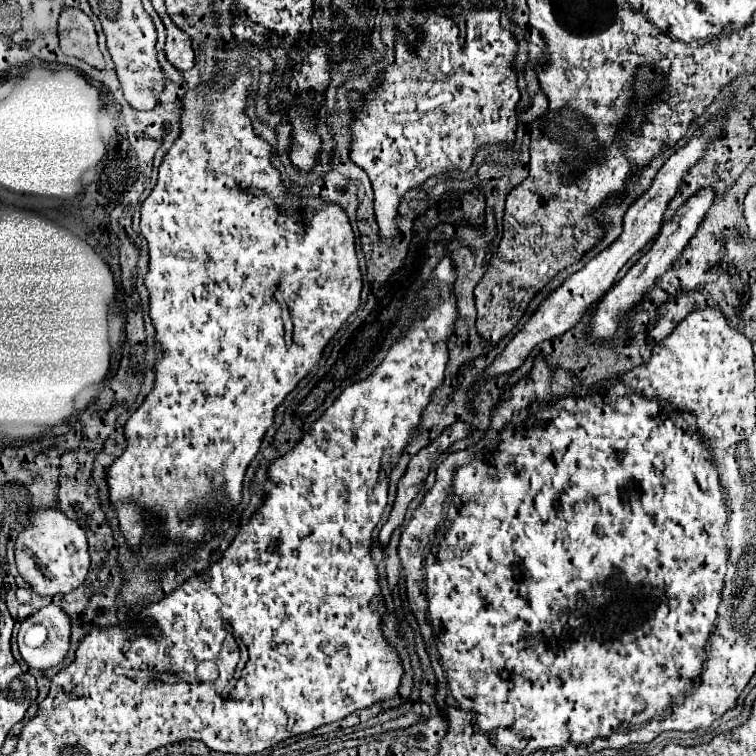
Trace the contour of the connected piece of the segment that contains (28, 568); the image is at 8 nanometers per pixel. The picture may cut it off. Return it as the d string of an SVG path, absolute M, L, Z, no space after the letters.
M40 509L26 525L26 531L18 535L16 565L20 575L38 595L70 593L82 585L88 575L90 555L86 533L76 521L68 519L58 509Z

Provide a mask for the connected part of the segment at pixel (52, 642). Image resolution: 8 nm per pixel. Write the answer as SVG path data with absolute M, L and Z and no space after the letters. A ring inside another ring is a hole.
M56 605L42 607L34 615L26 617L20 625L18 647L20 647L22 659L28 663L28 667L50 669L50 667L56 667L58 663L62 663L70 649L70 625L72 625L70 617Z

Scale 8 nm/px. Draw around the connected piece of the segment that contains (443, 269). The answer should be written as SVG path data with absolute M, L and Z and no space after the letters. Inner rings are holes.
M444 257L444 259L438 263L436 275L438 275L438 279L442 279L442 281L446 281L446 283L452 283L452 281L454 281L454 269L452 269L450 257Z

